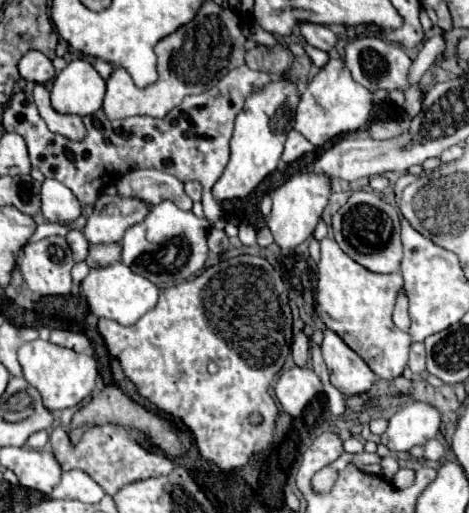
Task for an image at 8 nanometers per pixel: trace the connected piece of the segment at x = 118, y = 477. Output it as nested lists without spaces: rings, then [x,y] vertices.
[[[121,425],[91,427],[83,433],[81,441],[75,447],[69,443],[69,435],[67,435],[65,429],[55,429],[51,433],[49,441],[51,441],[53,453],[55,453],[57,461],[61,463],[63,471],[81,469],[81,471],[89,473],[103,487],[103,491],[109,493],[109,495],[115,495],[121,487],[129,485],[133,481],[159,477],[159,475],[169,475],[175,469],[175,463],[171,459],[149,453],[141,445],[131,441],[129,435],[127,435],[127,429],[121,427]]]

